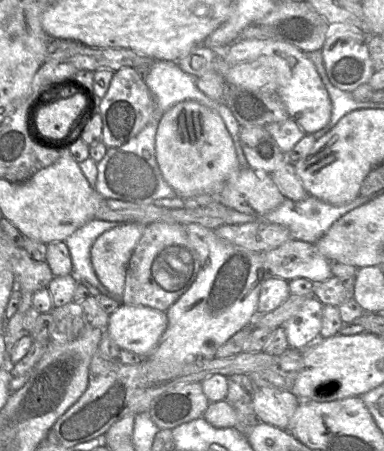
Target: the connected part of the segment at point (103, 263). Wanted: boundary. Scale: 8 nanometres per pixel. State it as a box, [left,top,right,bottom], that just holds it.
[91,223,143,302]

